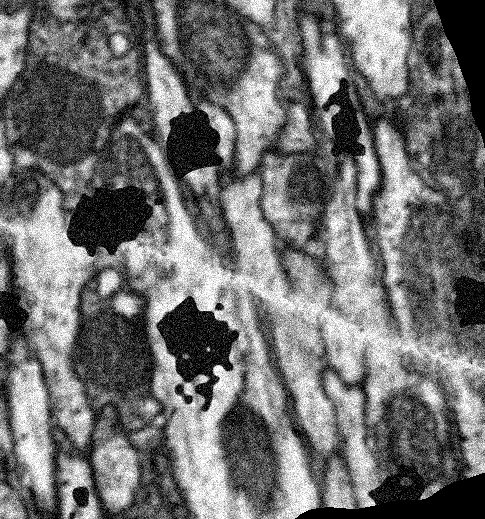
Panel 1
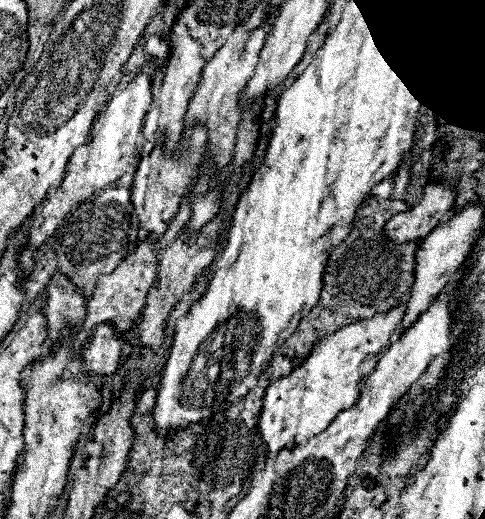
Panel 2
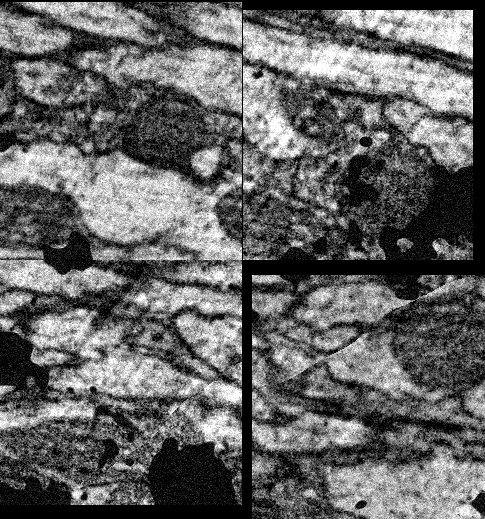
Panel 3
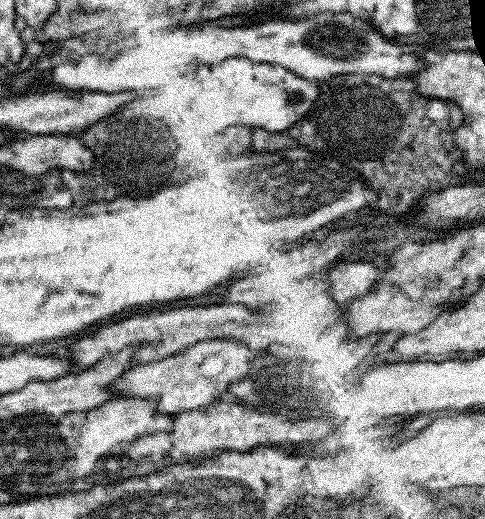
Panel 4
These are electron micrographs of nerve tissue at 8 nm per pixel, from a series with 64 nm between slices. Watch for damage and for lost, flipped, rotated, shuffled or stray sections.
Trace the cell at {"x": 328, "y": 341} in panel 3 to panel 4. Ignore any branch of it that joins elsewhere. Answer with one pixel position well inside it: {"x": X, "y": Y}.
{"x": 351, "y": 280}

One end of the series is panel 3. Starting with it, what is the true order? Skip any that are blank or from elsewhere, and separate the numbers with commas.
3, 1, 4, 2

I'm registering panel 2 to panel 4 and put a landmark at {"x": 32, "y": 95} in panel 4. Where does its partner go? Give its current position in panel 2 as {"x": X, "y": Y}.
{"x": 484, "y": 234}

